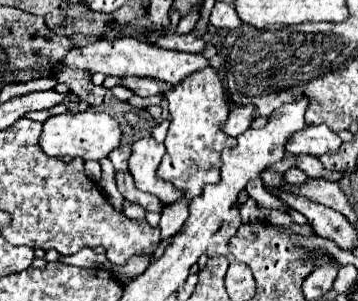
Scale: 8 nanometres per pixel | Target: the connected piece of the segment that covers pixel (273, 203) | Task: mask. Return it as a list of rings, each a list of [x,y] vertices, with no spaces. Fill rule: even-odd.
[[[259,177],[251,180],[245,189],[251,198],[253,198],[259,205],[265,208],[290,209],[290,207],[287,207],[287,205],[285,205],[285,203],[283,203],[279,198],[271,195],[265,190]]]

